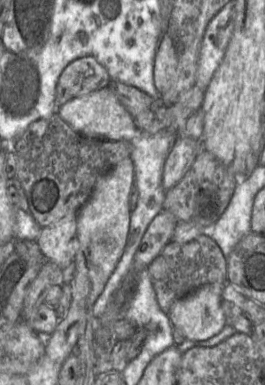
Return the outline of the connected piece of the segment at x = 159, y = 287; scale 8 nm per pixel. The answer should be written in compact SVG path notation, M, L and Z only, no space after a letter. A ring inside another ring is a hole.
M201 234L189 243L169 242L150 263L146 271L151 276L158 305L168 314L178 299L206 284L227 283L227 263L218 244L208 235Z

